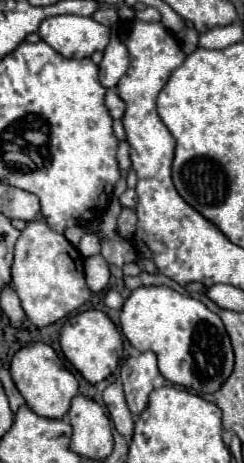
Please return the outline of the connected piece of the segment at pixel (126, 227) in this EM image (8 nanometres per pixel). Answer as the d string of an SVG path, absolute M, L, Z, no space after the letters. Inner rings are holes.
M123 209L121 215L119 215L119 219L117 219L119 237L121 237L121 239L131 239L133 233L135 233L135 223L137 223L135 211L133 211L133 209Z

